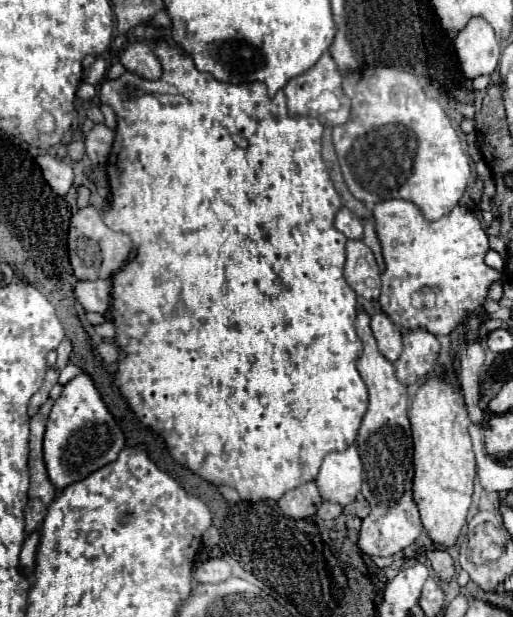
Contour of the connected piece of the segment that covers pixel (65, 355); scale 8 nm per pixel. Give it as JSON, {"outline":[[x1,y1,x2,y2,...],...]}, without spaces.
{"outline":[[63,339,61,345,59,345,59,349,57,349,57,365,55,367,63,369,67,365,67,361,69,361,69,355,71,355,71,341]]}

